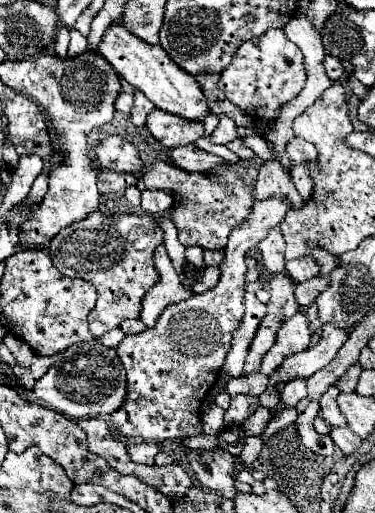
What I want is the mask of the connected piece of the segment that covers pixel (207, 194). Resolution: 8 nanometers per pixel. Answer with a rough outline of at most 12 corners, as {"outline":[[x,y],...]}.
{"outline":[[157,160],[149,190],[173,194],[185,248],[223,252],[255,202],[231,164],[185,172]]}

